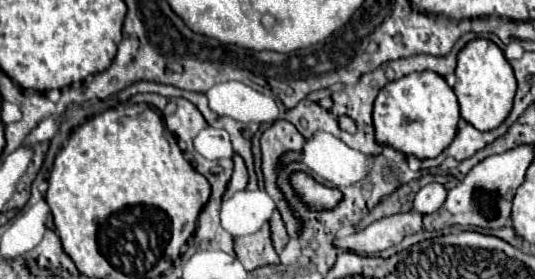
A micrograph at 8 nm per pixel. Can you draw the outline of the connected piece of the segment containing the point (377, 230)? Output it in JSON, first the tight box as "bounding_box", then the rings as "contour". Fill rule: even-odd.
{"bounding_box":[338,212,424,254],"contour":[[[400,212],[394,216],[380,218],[372,222],[366,230],[354,232],[346,238],[338,238],[338,246],[344,250],[352,250],[356,254],[376,254],[386,248],[400,244],[406,236],[420,232],[424,214],[418,212]]]}

